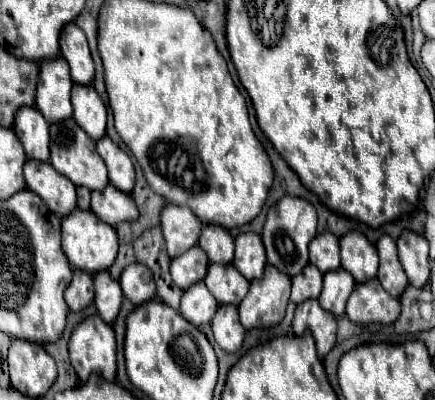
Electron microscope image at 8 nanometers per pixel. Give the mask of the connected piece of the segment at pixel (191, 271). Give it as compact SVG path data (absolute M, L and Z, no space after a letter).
M191 247L187 253L171 259L171 277L177 287L187 289L197 281L205 279L209 267L209 259L201 247Z

